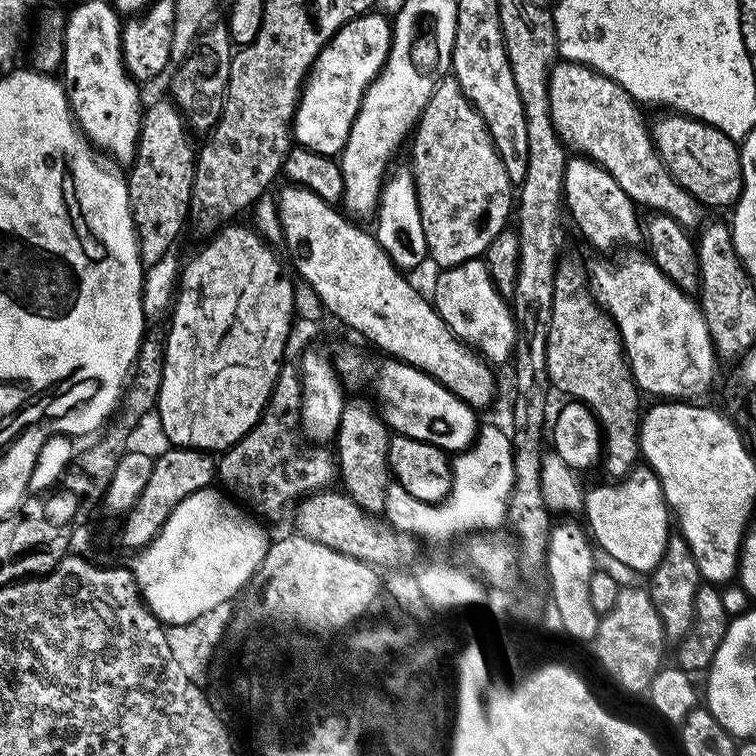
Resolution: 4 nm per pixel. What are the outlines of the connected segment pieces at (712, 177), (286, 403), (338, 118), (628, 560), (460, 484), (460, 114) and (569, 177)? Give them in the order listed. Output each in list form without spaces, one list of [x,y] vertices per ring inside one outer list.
[[[664,114],[651,121],[650,131],[657,155],[664,161],[669,174],[678,186],[684,187],[696,200],[709,208],[731,209],[744,183],[740,173],[738,144],[714,126],[694,117]]]
[[[288,362],[280,369],[260,421],[219,457],[219,483],[224,483],[223,487],[257,517],[278,519],[301,498],[327,489],[338,476],[337,457],[324,449],[327,447],[316,446],[311,452],[300,445],[300,440],[300,370]]]
[[[373,10],[342,25],[313,62],[300,92],[296,117],[292,120],[292,135],[299,147],[336,158],[346,146],[362,98],[372,85],[372,79],[384,69],[388,52],[392,49],[393,25],[388,16],[379,16],[378,13]]]
[[[638,464],[619,482],[588,488],[584,522],[593,543],[614,561],[636,571],[651,573],[668,548],[672,518],[660,479],[645,464]]]
[[[484,425],[471,447],[452,460],[452,484],[448,496],[436,504],[414,498],[396,481],[389,481],[383,515],[392,527],[430,542],[448,542],[458,536],[495,531],[505,523],[509,495],[513,492],[514,462],[511,435],[496,426]]]
[[[448,74],[435,81],[430,98],[416,121],[410,137],[411,144],[410,169],[416,184],[418,210],[421,212],[422,229],[431,263],[436,263],[437,269],[443,270],[483,257],[490,242],[498,238],[503,228],[509,227],[514,212],[514,185],[506,174],[506,166],[490,138],[482,114],[478,114],[466,94],[462,94],[462,86],[458,86],[455,76]]]
[[[569,157],[564,171],[564,206],[583,238],[598,250],[610,250],[623,242],[634,244],[644,236],[636,204],[618,182],[588,157]]]

